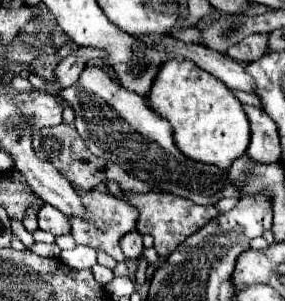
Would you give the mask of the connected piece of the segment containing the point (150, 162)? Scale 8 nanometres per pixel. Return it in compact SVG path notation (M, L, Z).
M86 66L78 82L60 90L60 96L66 98L66 102L74 108L74 124L86 146L96 156L102 156L124 168L130 176L160 186L164 192L190 198L196 204L208 206L216 204L220 198L238 198L238 188L226 178L224 170L186 158L172 140L170 124L152 112L142 96L114 82L106 70Z

